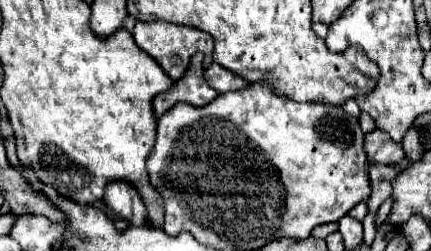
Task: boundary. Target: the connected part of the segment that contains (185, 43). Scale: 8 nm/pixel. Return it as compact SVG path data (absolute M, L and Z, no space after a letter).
M136 21L132 35L142 51L146 51L150 57L158 61L158 65L168 73L172 81L178 81L190 63L190 57L194 53L204 53L204 67L212 63L212 51L214 51L214 39L210 33L204 33L194 27L184 27L184 25L172 25L166 21Z

